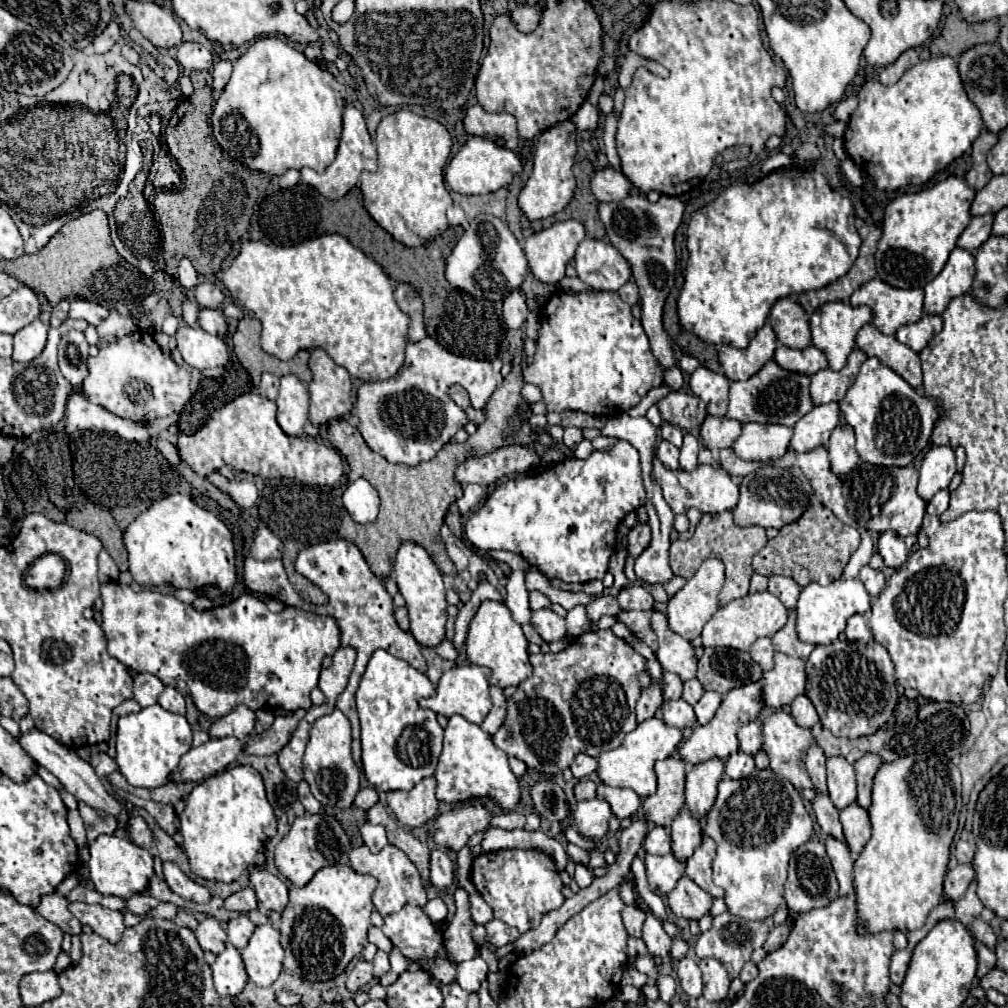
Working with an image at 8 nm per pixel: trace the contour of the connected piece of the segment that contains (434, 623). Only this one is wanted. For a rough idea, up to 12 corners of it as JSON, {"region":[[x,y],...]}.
{"region":[[406,541],[396,583],[422,647],[444,641],[446,589],[424,547]]}

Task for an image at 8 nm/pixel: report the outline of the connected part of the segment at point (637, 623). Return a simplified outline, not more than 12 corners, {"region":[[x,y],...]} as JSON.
{"region":[[620,611],[624,623],[652,651],[658,649],[650,611]]}

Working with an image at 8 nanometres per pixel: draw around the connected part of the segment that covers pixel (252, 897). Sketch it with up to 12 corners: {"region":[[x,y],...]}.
{"region":[[246,887],[224,899],[228,911],[256,909],[256,893]]}

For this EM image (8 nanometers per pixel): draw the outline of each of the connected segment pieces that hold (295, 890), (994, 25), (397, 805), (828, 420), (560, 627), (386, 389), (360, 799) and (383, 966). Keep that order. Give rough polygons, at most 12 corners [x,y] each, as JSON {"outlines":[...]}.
{"outlines":[[[350,865],[292,887],[284,967],[344,973],[364,949],[378,881]],[[948,15],[932,55],[958,59],[978,43],[994,43],[996,19],[968,23]],[[436,779],[388,791],[402,825],[418,829],[438,815]],[[838,403],[816,405],[794,425],[798,453],[826,447],[840,423]],[[552,609],[534,611],[530,623],[546,643],[566,637]],[[430,335],[408,343],[396,379],[362,383],[354,409],[366,445],[390,463],[430,461],[466,413],[484,409],[490,361]],[[372,787],[360,789],[354,805],[368,811],[378,793]],[[378,951],[372,965],[374,975],[390,971],[388,953]]]}

